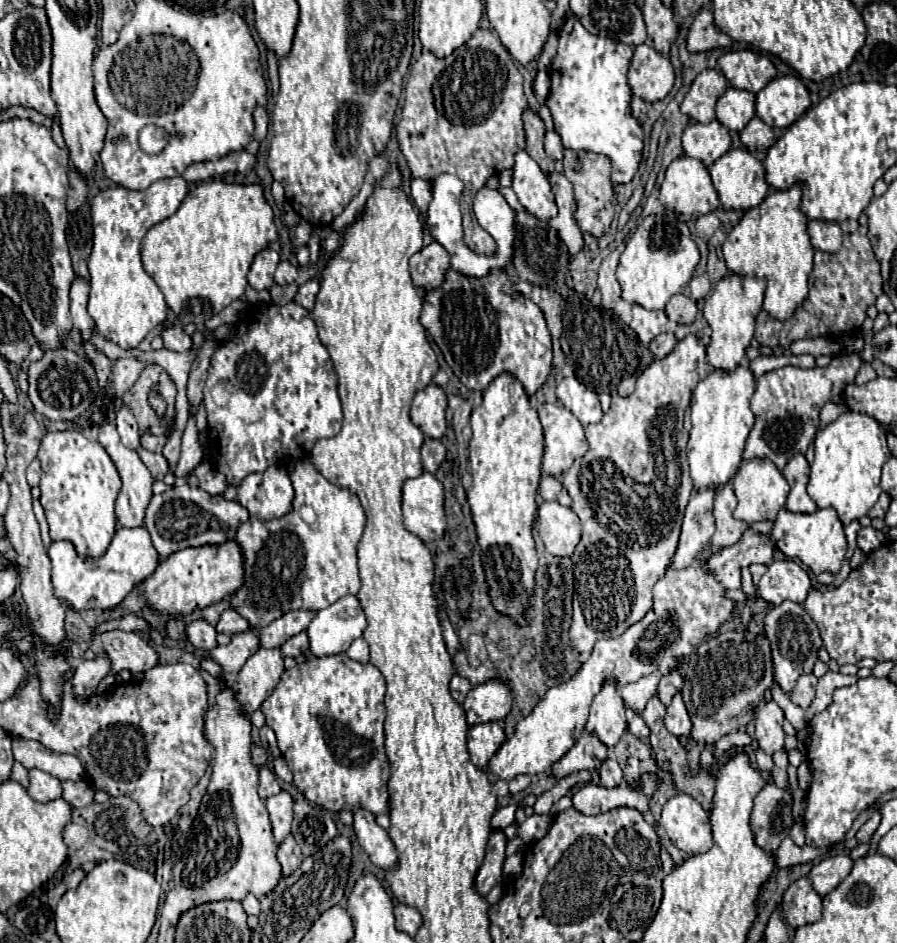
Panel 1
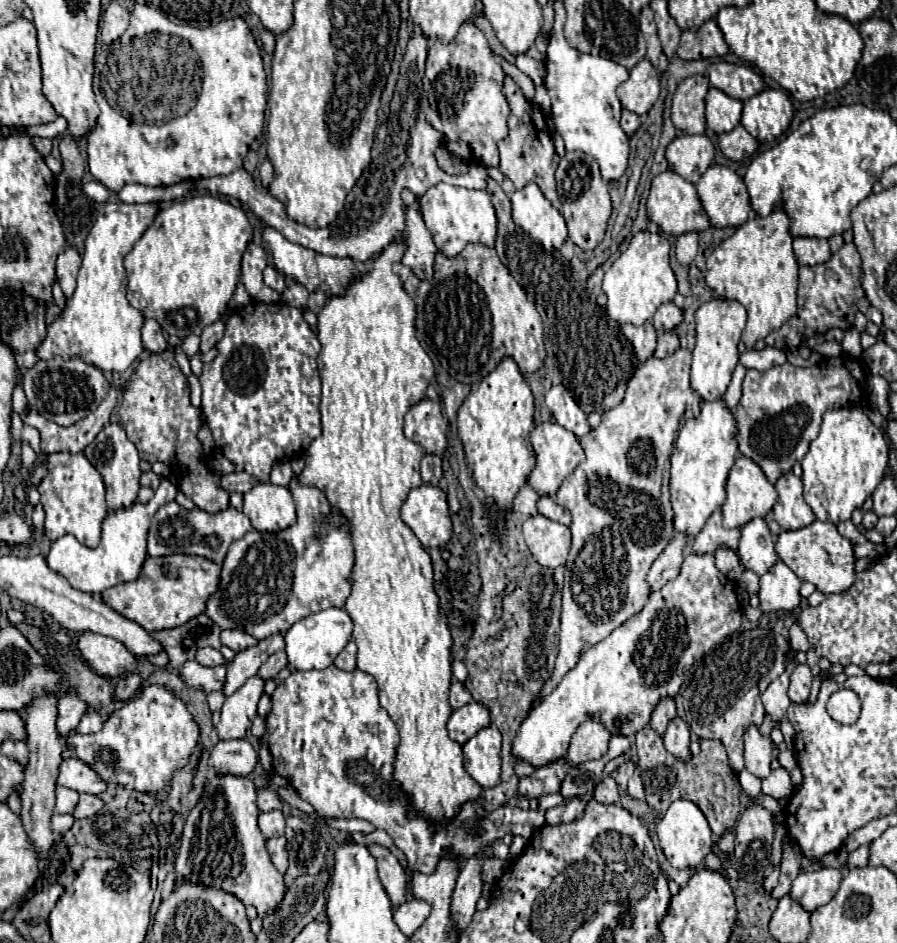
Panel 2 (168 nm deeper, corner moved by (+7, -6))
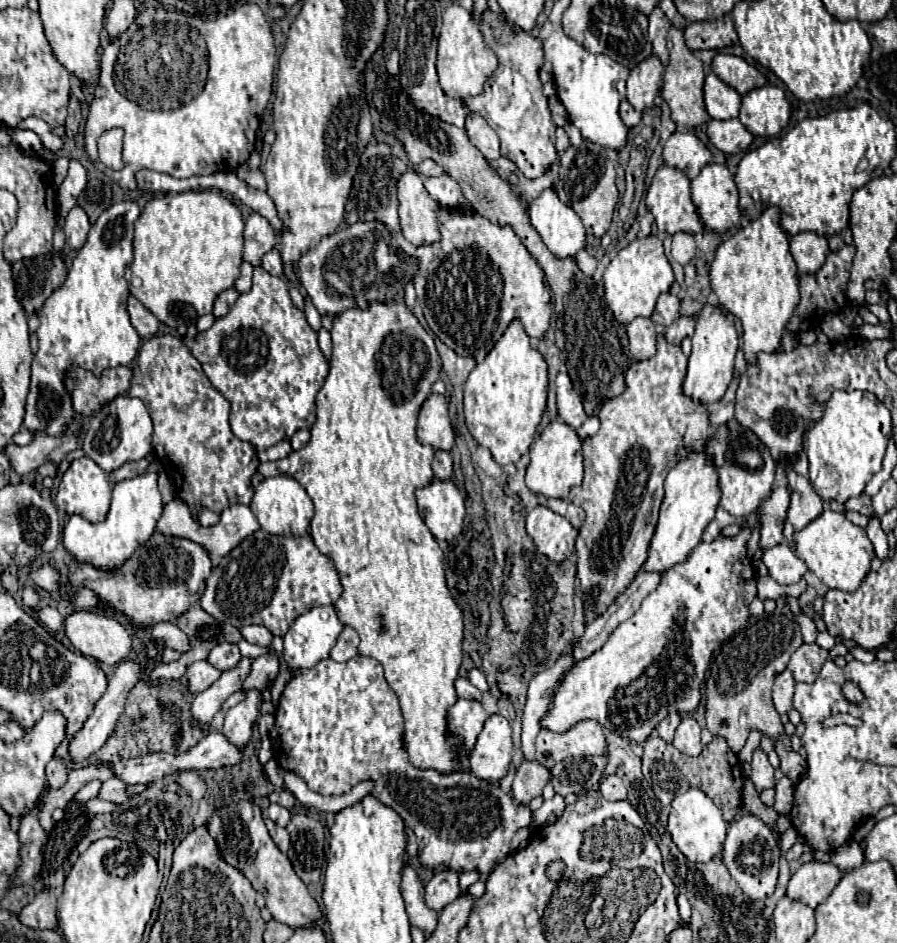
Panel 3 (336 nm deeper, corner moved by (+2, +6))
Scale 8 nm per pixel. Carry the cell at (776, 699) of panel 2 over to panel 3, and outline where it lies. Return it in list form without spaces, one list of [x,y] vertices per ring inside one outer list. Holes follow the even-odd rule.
[[[785,669],[783,673],[777,675],[775,685],[773,685],[773,703],[779,715],[785,715],[793,709],[791,701],[793,701],[793,689],[795,689],[795,679],[791,675],[789,669]]]

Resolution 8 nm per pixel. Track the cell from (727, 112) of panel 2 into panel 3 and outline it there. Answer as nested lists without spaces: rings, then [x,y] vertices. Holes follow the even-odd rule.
[[[715,73],[705,79],[705,107],[711,119],[733,119],[741,109],[741,95],[723,83]]]

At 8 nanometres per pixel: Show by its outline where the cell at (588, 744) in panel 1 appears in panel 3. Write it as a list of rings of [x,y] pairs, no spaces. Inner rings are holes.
[[[523,761],[517,769],[511,795],[517,803],[529,803],[543,793],[543,787],[551,781],[551,771],[537,761]]]

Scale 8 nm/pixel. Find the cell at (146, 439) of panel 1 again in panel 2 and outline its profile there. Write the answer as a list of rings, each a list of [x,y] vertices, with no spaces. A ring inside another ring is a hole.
[[[172,349],[152,353],[138,363],[124,387],[118,415],[140,457],[148,463],[166,463],[174,477],[180,479],[180,491],[192,499],[198,509],[216,513],[230,505],[230,493],[220,487],[220,477],[214,475],[204,463],[204,449],[198,439],[198,431],[204,425],[204,413],[200,407],[190,403],[186,377],[178,367]]]

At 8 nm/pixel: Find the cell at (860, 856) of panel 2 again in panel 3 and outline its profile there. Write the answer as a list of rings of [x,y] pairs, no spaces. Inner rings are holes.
[[[849,839],[847,843],[843,843],[841,847],[837,847],[831,853],[831,861],[837,863],[837,867],[841,867],[841,871],[849,871],[853,867],[859,867],[865,861],[863,847],[855,839]]]

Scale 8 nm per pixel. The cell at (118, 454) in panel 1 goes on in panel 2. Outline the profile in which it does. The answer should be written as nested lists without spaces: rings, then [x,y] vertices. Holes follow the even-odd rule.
[[[106,423],[102,431],[96,435],[96,439],[84,449],[86,459],[98,469],[102,475],[102,481],[106,485],[106,501],[110,509],[120,509],[128,507],[136,501],[138,489],[140,489],[140,457],[134,447],[134,443],[126,437],[126,431],[120,423]]]

